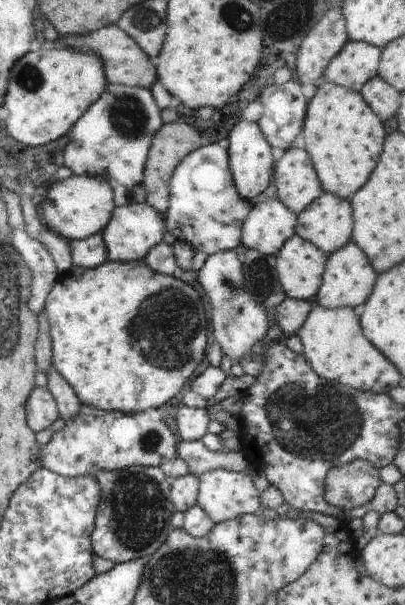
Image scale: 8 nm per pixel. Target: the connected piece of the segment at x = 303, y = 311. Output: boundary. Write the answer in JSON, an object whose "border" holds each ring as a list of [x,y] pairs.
{"border":[[[286,297],[279,306],[276,306],[276,321],[281,326],[281,330],[283,330],[286,337],[295,335],[303,326],[313,305],[314,302],[310,300]]]}

